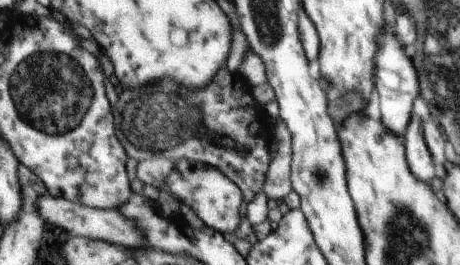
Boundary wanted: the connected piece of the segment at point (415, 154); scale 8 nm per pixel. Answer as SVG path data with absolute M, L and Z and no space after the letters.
M414 115L402 141L405 144L407 165L411 165L411 173L415 173L415 177L428 183L433 177L435 167L422 136L421 120L419 116Z

